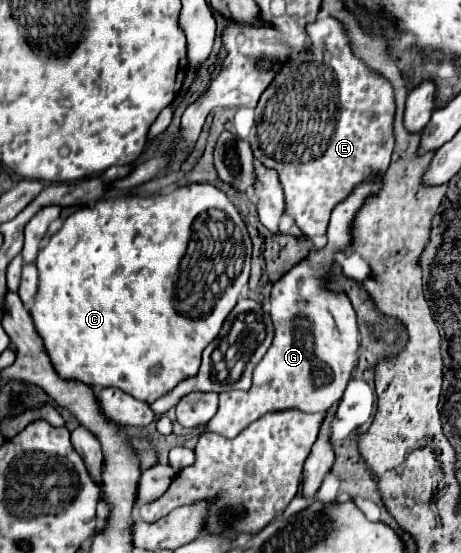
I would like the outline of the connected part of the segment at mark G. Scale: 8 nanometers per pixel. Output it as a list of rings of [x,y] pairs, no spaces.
[[[373,175],[373,179],[359,183],[351,191],[347,199],[343,199],[331,213],[329,229],[327,229],[327,245],[323,249],[311,251],[303,261],[299,261],[291,271],[287,271],[271,291],[271,317],[275,323],[275,339],[265,357],[259,361],[259,367],[253,371],[253,385],[249,391],[223,391],[219,393],[219,409],[215,417],[203,425],[205,431],[217,433],[223,437],[237,437],[243,429],[247,429],[253,421],[263,417],[271,411],[281,411],[289,407],[297,407],[305,413],[319,413],[327,411],[333,403],[337,403],[343,397],[343,391],[353,375],[355,363],[357,363],[357,347],[359,347],[359,329],[357,329],[357,315],[355,309],[343,291],[335,291],[333,285],[333,267],[335,267],[335,255],[343,253],[351,247],[351,223],[355,221],[355,215],[359,215],[359,207],[367,203],[371,195],[377,195],[383,189],[383,175]]]

